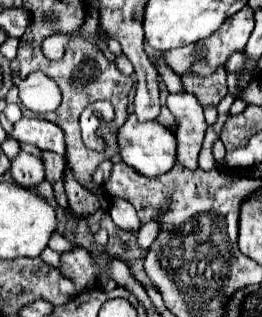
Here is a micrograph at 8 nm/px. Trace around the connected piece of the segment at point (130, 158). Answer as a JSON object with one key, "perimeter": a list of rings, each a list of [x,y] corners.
{"perimeter":[[[133,114],[117,130],[117,144],[119,144],[121,162],[125,162],[129,168],[133,168],[135,172],[147,178],[155,178],[169,172],[169,168],[173,168],[173,162],[177,158],[177,138],[159,122],[155,120],[139,122]]]}

